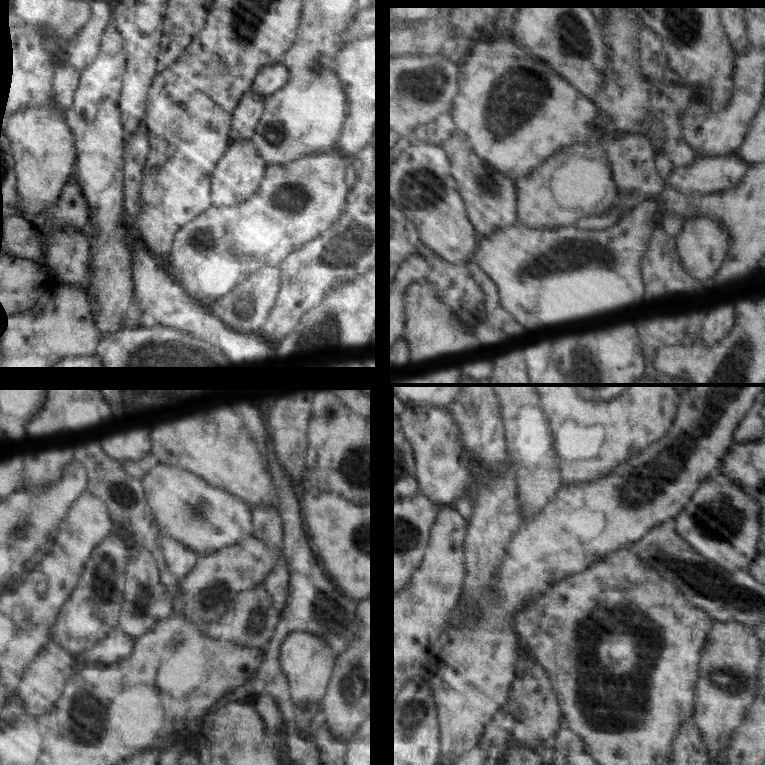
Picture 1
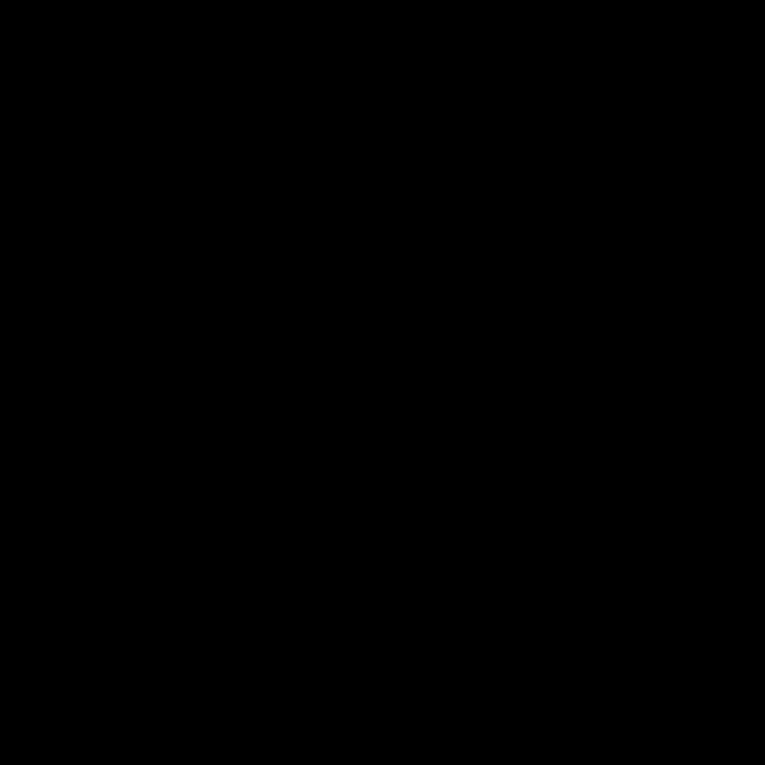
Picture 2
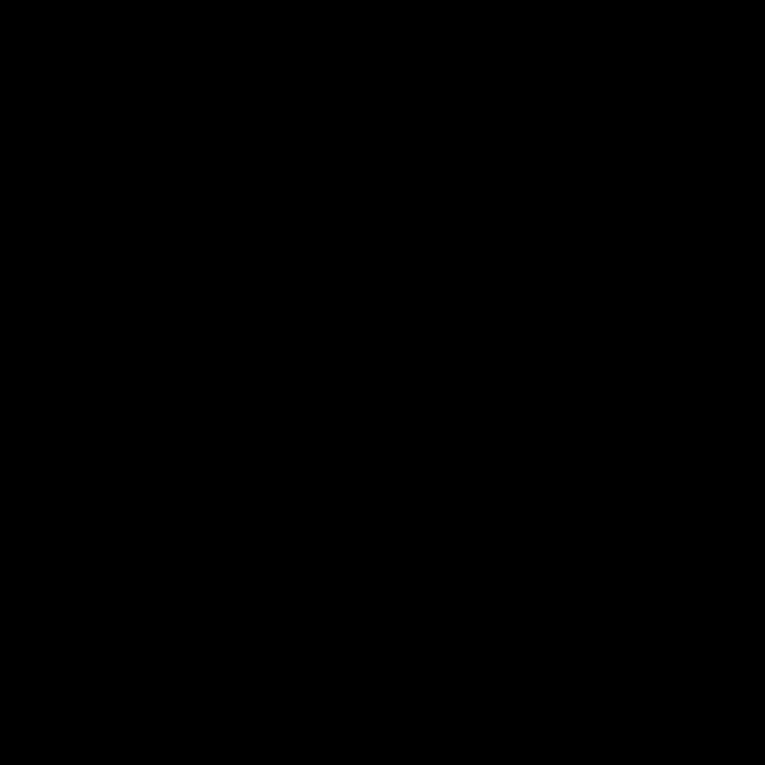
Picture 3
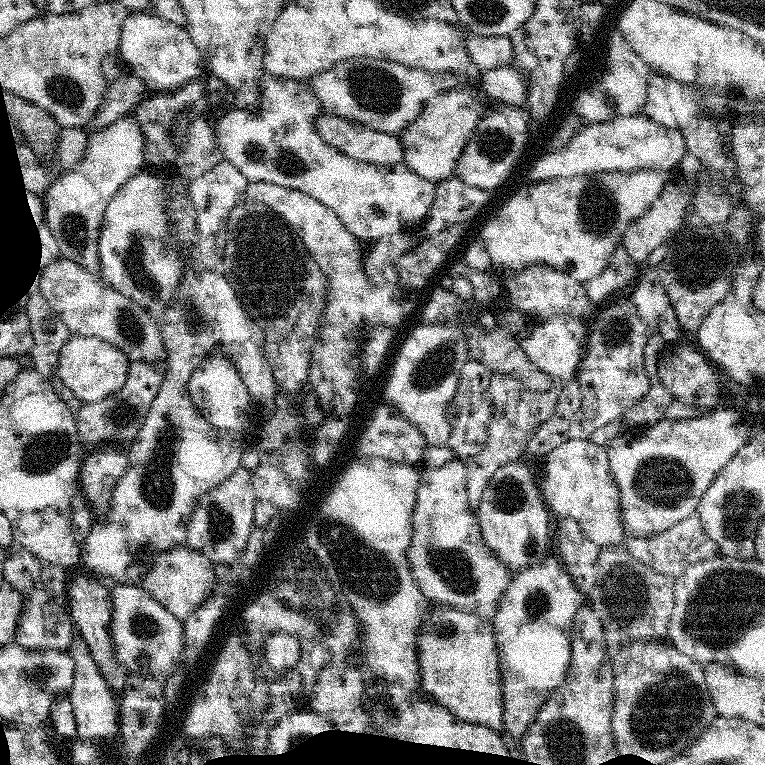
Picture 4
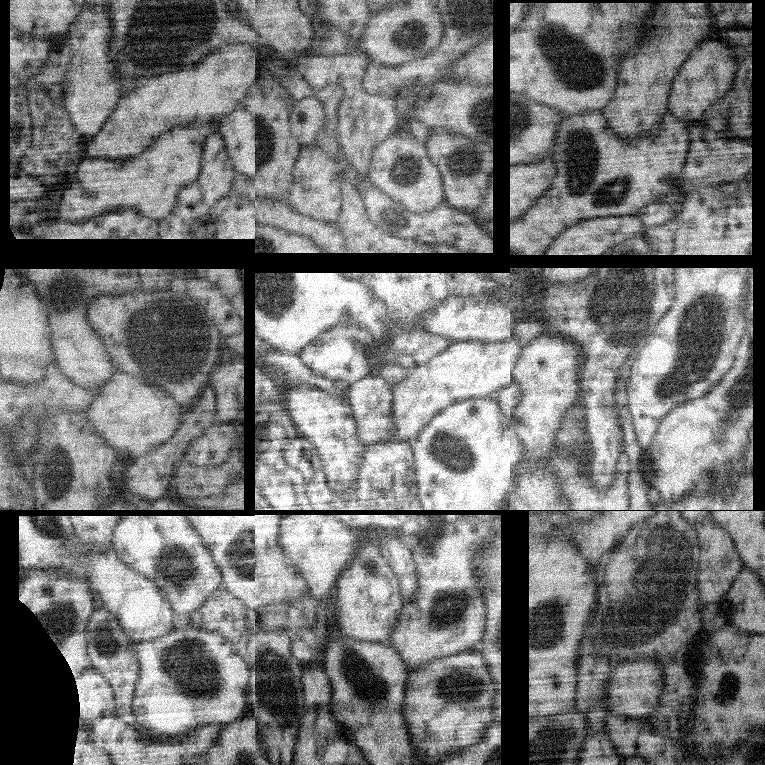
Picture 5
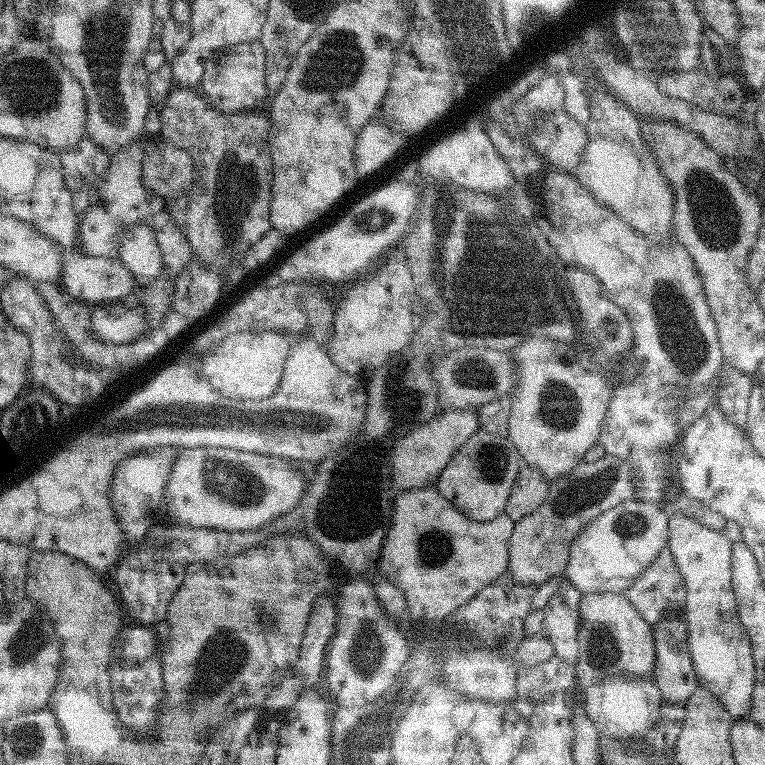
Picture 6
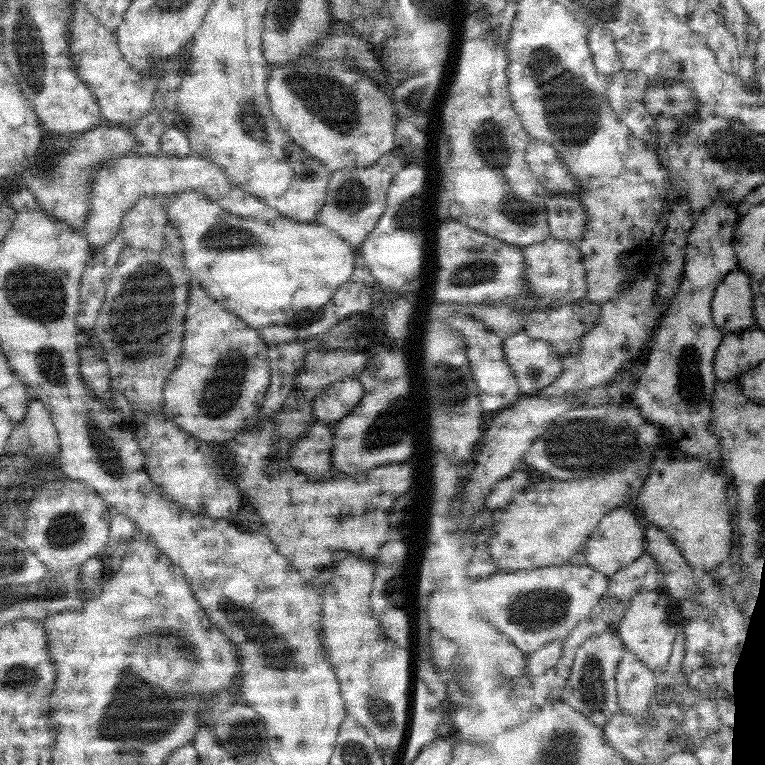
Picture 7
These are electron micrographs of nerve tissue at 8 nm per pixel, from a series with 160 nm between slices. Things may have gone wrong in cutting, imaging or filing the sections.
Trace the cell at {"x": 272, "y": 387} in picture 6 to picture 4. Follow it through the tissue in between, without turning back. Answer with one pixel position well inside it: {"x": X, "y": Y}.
{"x": 334, "y": 378}

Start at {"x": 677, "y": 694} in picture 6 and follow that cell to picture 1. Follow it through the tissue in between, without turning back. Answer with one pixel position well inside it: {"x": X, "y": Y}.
{"x": 145, "y": 599}

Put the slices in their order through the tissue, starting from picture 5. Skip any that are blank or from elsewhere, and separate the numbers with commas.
5, 4, 7, 1, 6

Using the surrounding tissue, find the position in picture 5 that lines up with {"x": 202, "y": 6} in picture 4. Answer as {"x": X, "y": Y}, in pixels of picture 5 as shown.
{"x": 667, "y": 42}

